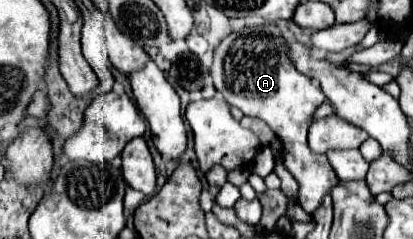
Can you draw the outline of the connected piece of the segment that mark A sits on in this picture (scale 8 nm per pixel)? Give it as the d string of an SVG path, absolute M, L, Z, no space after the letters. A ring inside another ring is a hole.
M274 23L248 25L242 31L228 35L214 51L210 75L216 91L222 93L230 105L238 107L244 115L266 121L282 141L284 165L300 183L298 203L312 215L334 185L338 185L338 177L328 159L314 155L306 143L312 113L326 101L318 81L306 77L294 67L292 59L288 57L288 41Z

